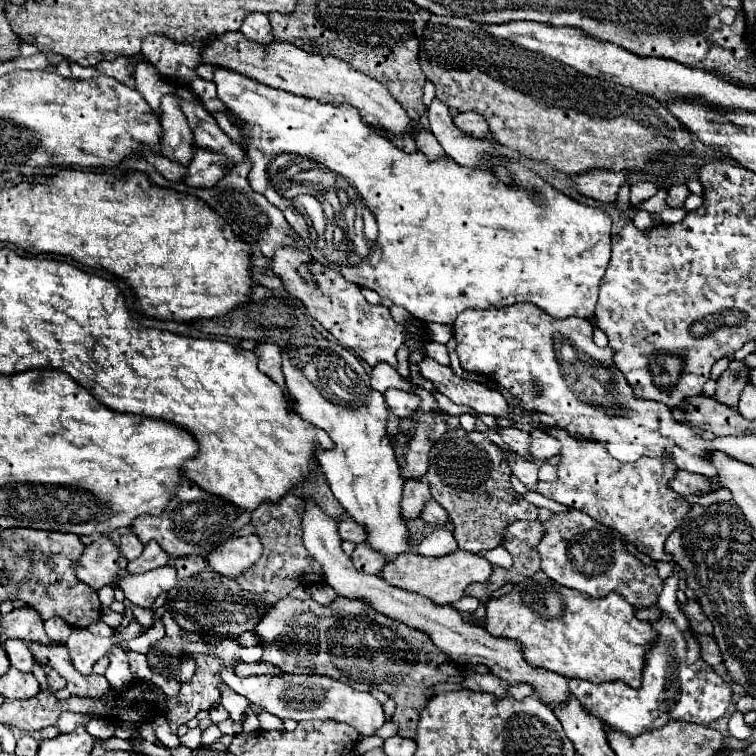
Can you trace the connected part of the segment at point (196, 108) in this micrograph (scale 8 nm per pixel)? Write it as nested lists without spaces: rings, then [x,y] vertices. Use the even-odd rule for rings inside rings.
[[[181,100],[179,106],[189,122],[189,128],[195,134],[195,146],[213,150],[213,152],[223,152],[229,158],[233,158],[233,164],[239,164],[245,160],[245,148],[233,142],[199,102],[195,104],[193,100]]]

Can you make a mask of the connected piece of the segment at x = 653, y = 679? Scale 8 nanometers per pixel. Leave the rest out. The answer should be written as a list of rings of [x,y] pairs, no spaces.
[[[677,572],[665,580],[665,588],[657,600],[657,608],[663,612],[659,622],[653,622],[653,628],[659,632],[655,646],[647,652],[647,664],[643,670],[641,690],[633,690],[623,682],[611,684],[589,684],[585,680],[569,680],[571,694],[593,712],[595,718],[601,718],[605,724],[637,736],[647,730],[665,726],[669,720],[693,722],[707,725],[721,718],[731,702],[731,688],[721,680],[719,674],[705,662],[701,662],[699,642],[693,638],[693,632],[685,624],[685,616],[679,610],[677,602]]]

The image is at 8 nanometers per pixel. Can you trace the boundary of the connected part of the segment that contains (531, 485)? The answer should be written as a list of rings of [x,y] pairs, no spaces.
[[[505,450],[503,454],[505,454],[505,458],[509,460],[513,474],[525,484],[527,490],[535,492],[535,490],[537,490],[537,482],[539,482],[539,478],[537,478],[537,470],[539,470],[539,466],[537,466],[535,462],[527,462],[527,460],[523,460],[519,454],[509,454],[507,450]]]

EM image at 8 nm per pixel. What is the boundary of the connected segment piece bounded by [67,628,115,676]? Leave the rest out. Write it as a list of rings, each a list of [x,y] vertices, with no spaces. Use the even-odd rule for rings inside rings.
[[[73,628],[69,640],[67,640],[67,650],[73,662],[73,668],[79,674],[91,674],[93,664],[107,654],[107,650],[115,644],[113,638],[97,638],[89,630]]]

